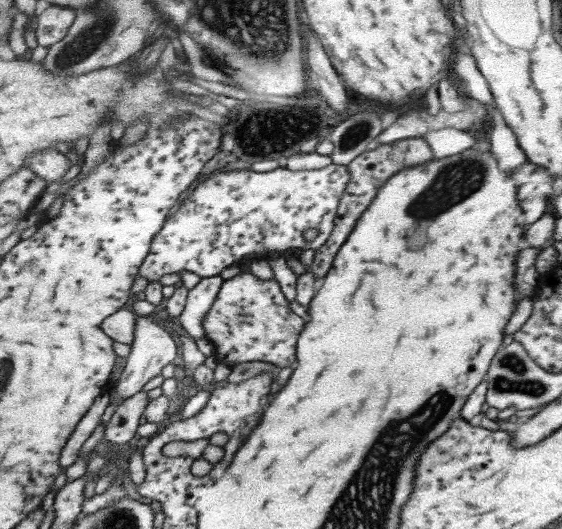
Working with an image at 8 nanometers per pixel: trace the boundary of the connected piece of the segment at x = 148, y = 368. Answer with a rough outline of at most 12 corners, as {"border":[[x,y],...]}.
{"border":[[154,316],[138,317],[132,353],[115,384],[116,406],[179,362]]}

